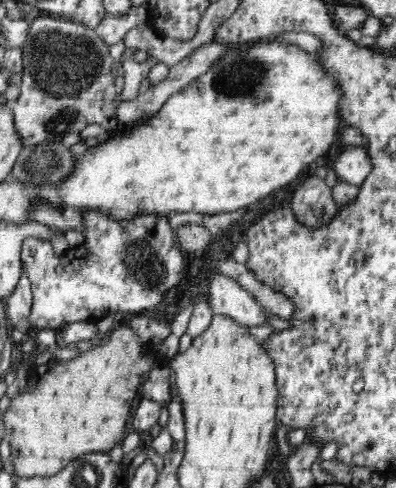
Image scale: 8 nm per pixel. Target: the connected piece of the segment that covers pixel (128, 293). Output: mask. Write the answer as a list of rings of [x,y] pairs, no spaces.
[[[83,211],[81,213],[81,220],[85,224],[85,233],[83,233],[84,241],[82,245],[75,246],[67,249],[63,255],[56,255],[55,248],[52,242],[39,238],[25,238],[22,243],[22,262],[24,263],[24,273],[30,281],[30,287],[33,293],[33,306],[30,314],[30,321],[34,329],[53,329],[57,331],[61,327],[67,324],[73,324],[78,322],[95,322],[105,316],[114,316],[116,313],[126,313],[132,315],[144,315],[151,314],[153,310],[159,309],[165,301],[165,295],[177,287],[181,283],[183,277],[183,271],[185,271],[185,259],[186,254],[180,249],[177,241],[175,231],[169,226],[169,217],[164,215],[137,215],[133,219],[113,219],[108,215],[101,215],[94,211]]]

